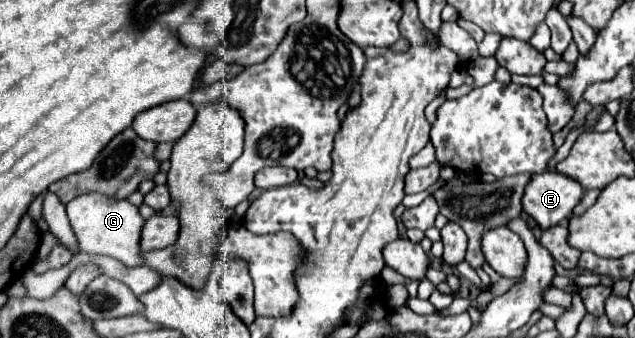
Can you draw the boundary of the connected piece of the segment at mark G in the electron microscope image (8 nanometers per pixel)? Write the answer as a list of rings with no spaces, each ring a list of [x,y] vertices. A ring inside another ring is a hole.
[[[88,193],[70,201],[66,205],[66,211],[68,211],[72,231],[78,239],[78,249],[82,253],[108,255],[122,261],[126,267],[136,267],[142,263],[138,241],[140,241],[140,229],[144,225],[144,219],[140,217],[138,207],[134,207],[128,201],[118,201],[118,199],[102,197],[98,193]]]

